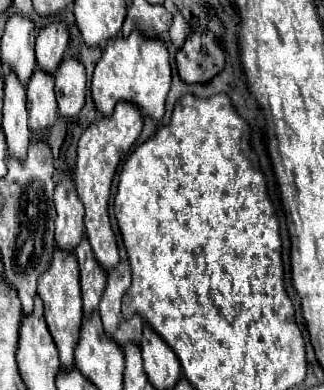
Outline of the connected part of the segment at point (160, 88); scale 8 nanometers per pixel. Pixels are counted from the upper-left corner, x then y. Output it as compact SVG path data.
M131 33L131 37L115 37L115 41L107 41L103 55L93 71L91 95L101 115L111 115L115 103L125 99L141 107L153 119L161 119L165 113L169 85L171 67L167 45L163 41L147 41L145 37L139 37L139 33Z

